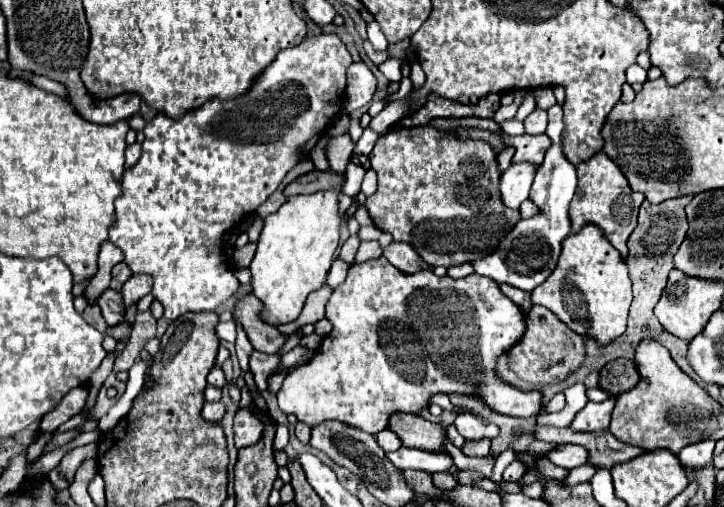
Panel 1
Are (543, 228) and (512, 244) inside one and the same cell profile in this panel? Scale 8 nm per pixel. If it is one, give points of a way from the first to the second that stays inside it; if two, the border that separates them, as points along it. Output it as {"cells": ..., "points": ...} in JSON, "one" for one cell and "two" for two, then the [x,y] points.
{"cells":"one","points":[[529,241]]}

